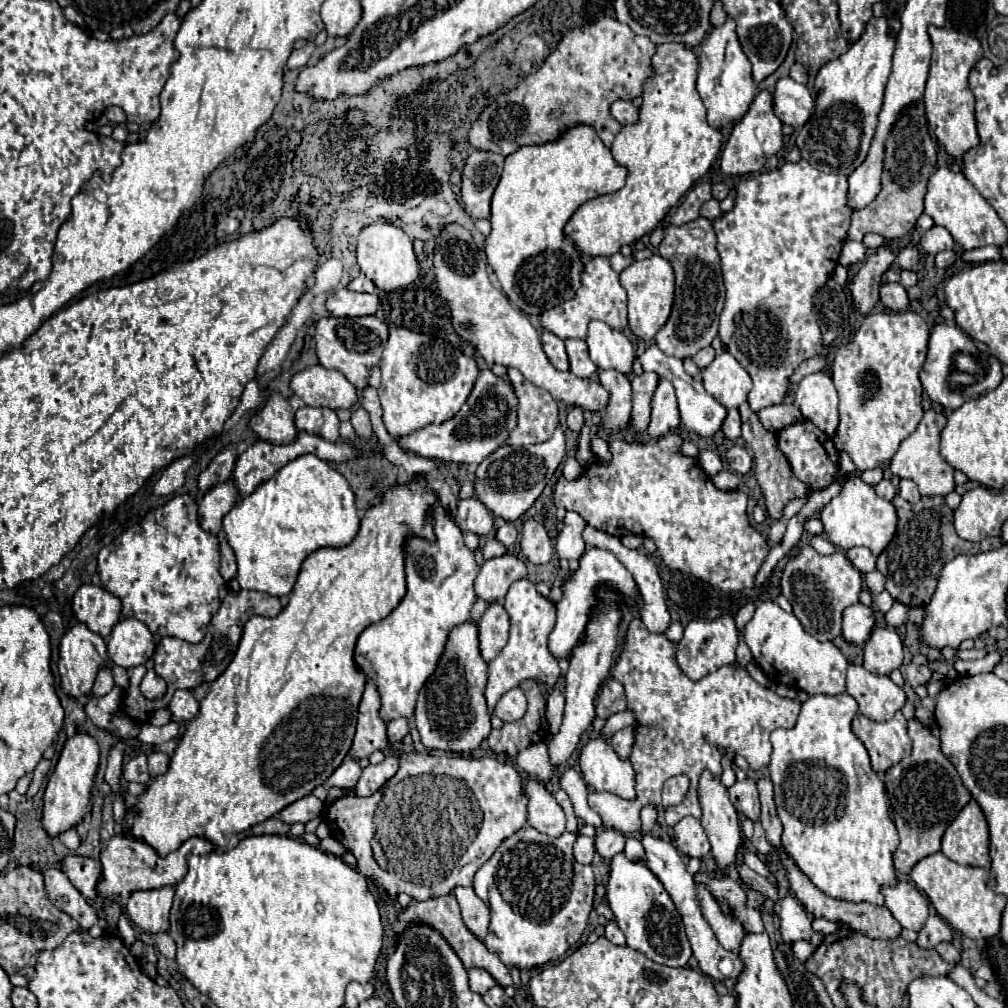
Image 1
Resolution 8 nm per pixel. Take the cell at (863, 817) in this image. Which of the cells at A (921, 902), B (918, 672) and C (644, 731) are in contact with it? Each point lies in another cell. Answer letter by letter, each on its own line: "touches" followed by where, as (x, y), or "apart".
A: touches (886, 885)
B: apart
C: touches (777, 728)

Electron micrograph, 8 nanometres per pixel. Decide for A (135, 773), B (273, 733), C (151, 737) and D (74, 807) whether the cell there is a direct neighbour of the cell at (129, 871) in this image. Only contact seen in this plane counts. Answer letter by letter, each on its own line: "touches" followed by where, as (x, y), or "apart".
A: apart
B: touches (173, 850)
C: apart
D: apart

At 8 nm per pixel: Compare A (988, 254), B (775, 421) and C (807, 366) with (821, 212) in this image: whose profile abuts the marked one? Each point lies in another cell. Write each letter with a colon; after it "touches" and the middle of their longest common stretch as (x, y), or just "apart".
A: apart
B: touches (771, 406)
C: touches (798, 365)

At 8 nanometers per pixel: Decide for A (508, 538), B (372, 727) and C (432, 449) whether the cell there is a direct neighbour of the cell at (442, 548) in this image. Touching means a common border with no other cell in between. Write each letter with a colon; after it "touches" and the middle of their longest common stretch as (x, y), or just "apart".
A: apart
B: touches (380, 699)
C: apart

